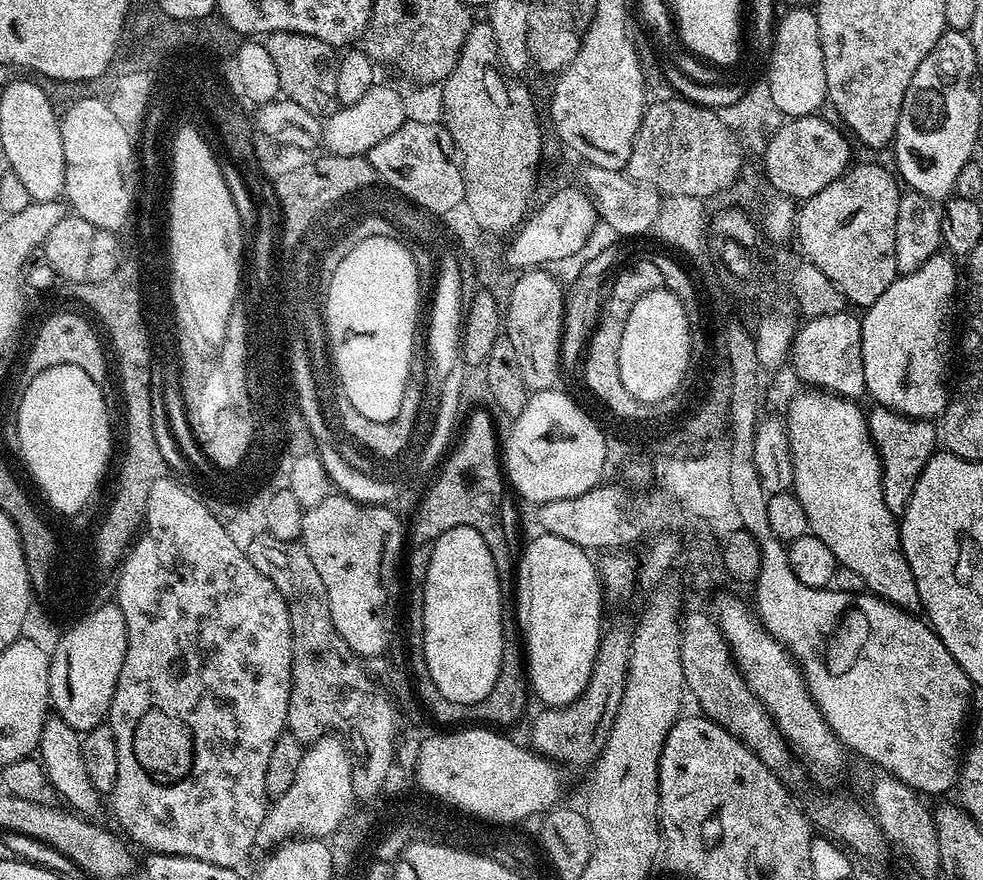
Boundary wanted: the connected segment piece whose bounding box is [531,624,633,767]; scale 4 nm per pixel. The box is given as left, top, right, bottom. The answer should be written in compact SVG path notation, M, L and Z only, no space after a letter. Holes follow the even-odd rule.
M616 624L601 635L599 654L595 658L594 670L586 690L573 704L560 708L544 708L540 717L532 724L531 747L549 760L570 766L589 767L599 757L601 745L598 742L598 730L608 711L620 704L625 692L626 674L629 668L632 649L633 629L629 624ZM597 736L597 740L596 740ZM596 742L596 744L595 744Z

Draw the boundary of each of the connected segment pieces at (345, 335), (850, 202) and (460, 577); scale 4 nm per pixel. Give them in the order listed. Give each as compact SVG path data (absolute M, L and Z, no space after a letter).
M372 237L366 238L364 241L358 242L353 246L344 258L340 261L334 276L330 278L329 290L325 296L324 316L325 322L328 324L328 332L333 336L338 336L338 342L333 354L338 357L341 363L341 369L335 375L335 379L340 382L339 391L346 394L346 398L350 398L350 406L354 406L354 410L358 410L358 414L362 414L362 418L366 418L370 422L390 422L398 414L398 410L402 406L404 393L410 388L408 383L408 375L412 372L412 335L416 332L416 319L421 319L420 303L422 295L420 292L419 274L416 269L414 258L411 256L411 250L408 246L399 244L399 239L390 237Z
M880 164L849 167L843 176L796 208L794 240L804 251L803 259L818 266L842 290L845 301L849 305L857 304L860 310L878 302L898 275L895 226L902 188L897 177L889 172Z
M458 528L448 530L442 534L433 543L430 548L430 562L428 563L428 573L424 579L424 626L425 626L425 640L424 640L424 656L426 666L429 667L431 678L434 680L434 685L438 690L450 698L451 702L460 702L466 704L476 704L482 702L486 698L490 690L493 689L495 684L495 678L498 676L499 663L502 662L502 644L503 644L503 632L502 632L502 614L500 613L500 589L502 587L502 581L496 577L496 564L497 561L490 554L490 550L486 546L486 542L478 530L470 528Z

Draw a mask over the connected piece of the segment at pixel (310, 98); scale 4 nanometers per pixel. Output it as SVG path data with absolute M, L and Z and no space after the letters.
M269 32L262 43L270 50L270 59L278 69L278 82L283 99L298 102L302 110L310 110L318 118L327 118L338 107L338 52L322 38L310 38L297 32Z

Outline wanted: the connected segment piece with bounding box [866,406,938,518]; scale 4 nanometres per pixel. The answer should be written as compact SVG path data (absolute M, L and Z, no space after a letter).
M879 406L873 407L873 412L869 411L867 413L866 419L868 422L868 432L872 436L872 444L876 448L876 453L880 456L880 469L882 470L882 474L884 477L882 478L882 486L884 489L882 490L882 498L886 498L886 510L890 510L893 516L899 518L903 516L904 511L906 510L906 506L910 502L910 494L914 494L914 486L918 482L918 478L922 474L922 470L926 466L926 462L930 459L931 456L936 455L938 451L938 428L932 420L913 420L911 416L904 416L901 412L895 412L894 410L890 410L889 408L882 408Z

